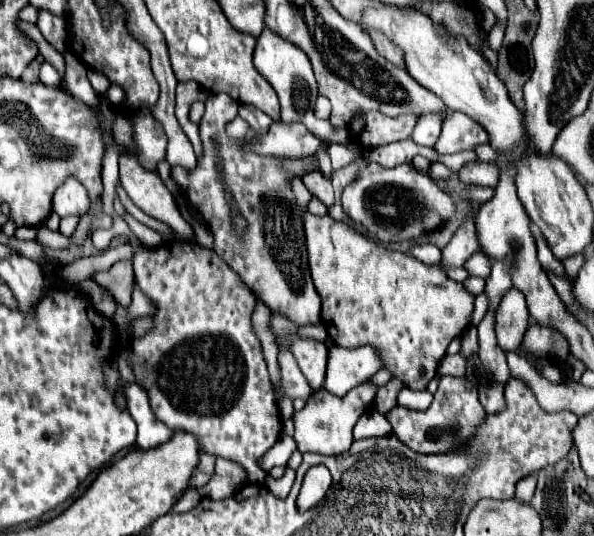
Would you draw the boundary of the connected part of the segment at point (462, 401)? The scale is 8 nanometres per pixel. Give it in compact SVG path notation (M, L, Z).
M441 377L433 403L427 411L393 407L387 413L387 419L393 425L393 433L403 443L407 443L413 451L427 453L427 455L451 451L461 443L465 443L473 435L477 423L481 423L483 417L485 417L485 409L477 399L477 387L467 377Z

